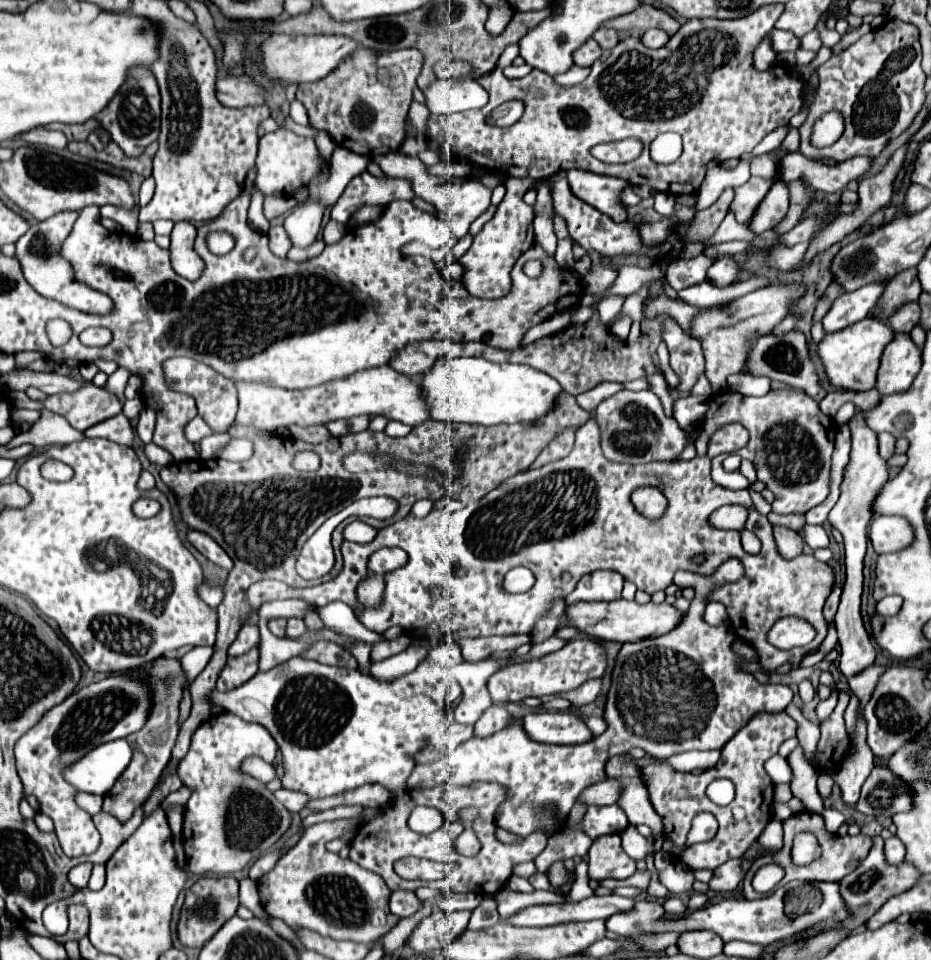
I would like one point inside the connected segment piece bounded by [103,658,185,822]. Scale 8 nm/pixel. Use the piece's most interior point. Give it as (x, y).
(153, 743)

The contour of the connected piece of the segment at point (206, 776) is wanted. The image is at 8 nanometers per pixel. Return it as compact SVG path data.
M223 712L219 716L209 718L197 728L191 740L191 750L179 764L179 776L183 784L193 788L193 794L185 806L185 824L183 824L183 848L185 848L189 872L197 876L205 876L209 872L229 876L233 872L239 872L249 864L249 860L255 860L261 854L265 854L269 848L273 848L277 840L287 832L291 824L289 810L273 796L271 790L265 788L263 782L239 770L241 760L245 760L247 756L259 756L265 762L273 762L275 754L277 754L277 742L269 734L269 730L265 730L265 726L261 724L245 722L237 714Z

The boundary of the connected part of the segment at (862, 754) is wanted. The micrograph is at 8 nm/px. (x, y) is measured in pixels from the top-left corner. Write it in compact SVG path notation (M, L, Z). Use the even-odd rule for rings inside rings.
M857 706L857 724L851 736L851 754L841 762L841 766L829 776L841 788L845 802L857 802L863 782L873 770L873 752L865 742L865 722L861 718L861 706Z

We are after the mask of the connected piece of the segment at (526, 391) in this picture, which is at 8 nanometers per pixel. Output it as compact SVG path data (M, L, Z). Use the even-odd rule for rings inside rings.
M437 358L429 372L413 378L427 402L429 418L463 424L537 422L553 406L561 386L555 378L525 364L495 364L485 358Z

